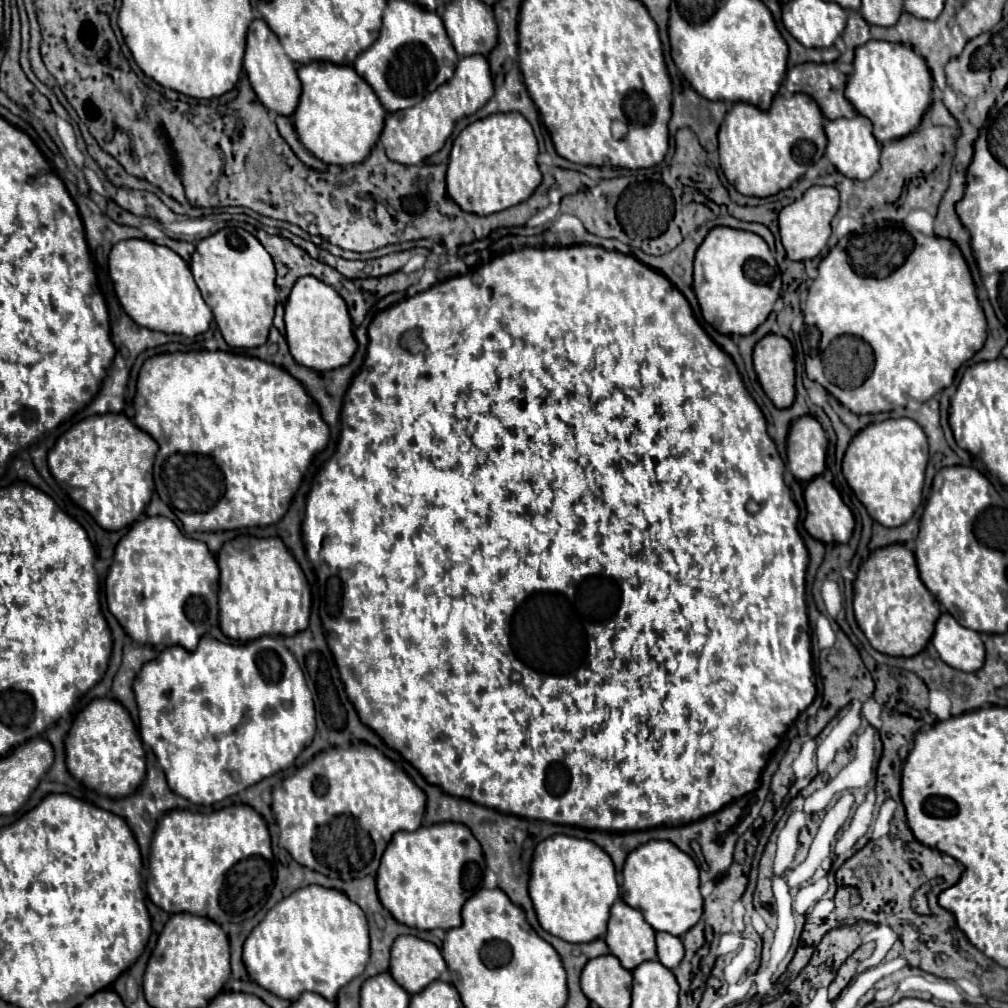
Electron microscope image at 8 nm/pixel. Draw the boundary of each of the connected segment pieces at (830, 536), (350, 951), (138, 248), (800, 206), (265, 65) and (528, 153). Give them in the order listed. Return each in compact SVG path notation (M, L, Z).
M816 476L808 482L804 500L808 512L804 528L812 538L824 544L850 540L854 530L854 516L842 502L838 490L828 480L824 480L824 476Z
M306 886L280 900L264 916L264 920L246 938L242 958L250 978L280 998L296 1000L302 992L310 990L330 1002L336 1002L338 990L346 986L352 978L360 976L366 968L366 962L370 958L368 922L362 908L354 904L344 892L324 886Z
M140 238L122 240L110 250L108 272L124 312L138 326L182 336L196 336L208 330L213 313L202 300L188 264L174 250Z
M812 186L804 196L780 212L780 240L786 248L790 260L808 260L814 258L830 238L830 220L838 210L838 190L832 186Z
M260 18L252 20L246 36L246 49L244 54L244 72L246 73L258 100L272 112L290 116L298 104L298 96L302 92L302 84L296 76L294 62L286 56L278 36L268 28L268 24Z
M504 112L476 120L468 124L452 144L446 170L448 194L462 210L478 216L516 206L526 200L542 182L536 156L538 142L532 126L522 114Z

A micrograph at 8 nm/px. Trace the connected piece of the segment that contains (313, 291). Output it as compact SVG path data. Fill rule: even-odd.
M302 276L296 280L286 302L284 322L290 354L302 366L318 372L334 370L348 364L356 352L358 342L352 334L352 320L346 302L334 292L334 288L330 288L330 284L322 284L322 280L314 276Z

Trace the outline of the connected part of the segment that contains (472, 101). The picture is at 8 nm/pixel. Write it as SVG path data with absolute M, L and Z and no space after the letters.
M482 54L460 58L454 76L446 84L440 84L430 96L424 96L422 102L414 104L414 108L406 108L406 112L390 112L386 116L384 130L380 134L386 156L400 164L420 164L444 146L458 118L474 114L492 98L492 94L494 90L488 60Z

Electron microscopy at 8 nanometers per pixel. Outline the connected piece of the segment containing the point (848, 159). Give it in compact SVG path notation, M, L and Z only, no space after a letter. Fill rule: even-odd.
M856 114L854 118L830 120L826 122L824 132L828 136L826 156L846 178L868 180L876 170L880 170L880 144L872 134L872 122L868 118Z

